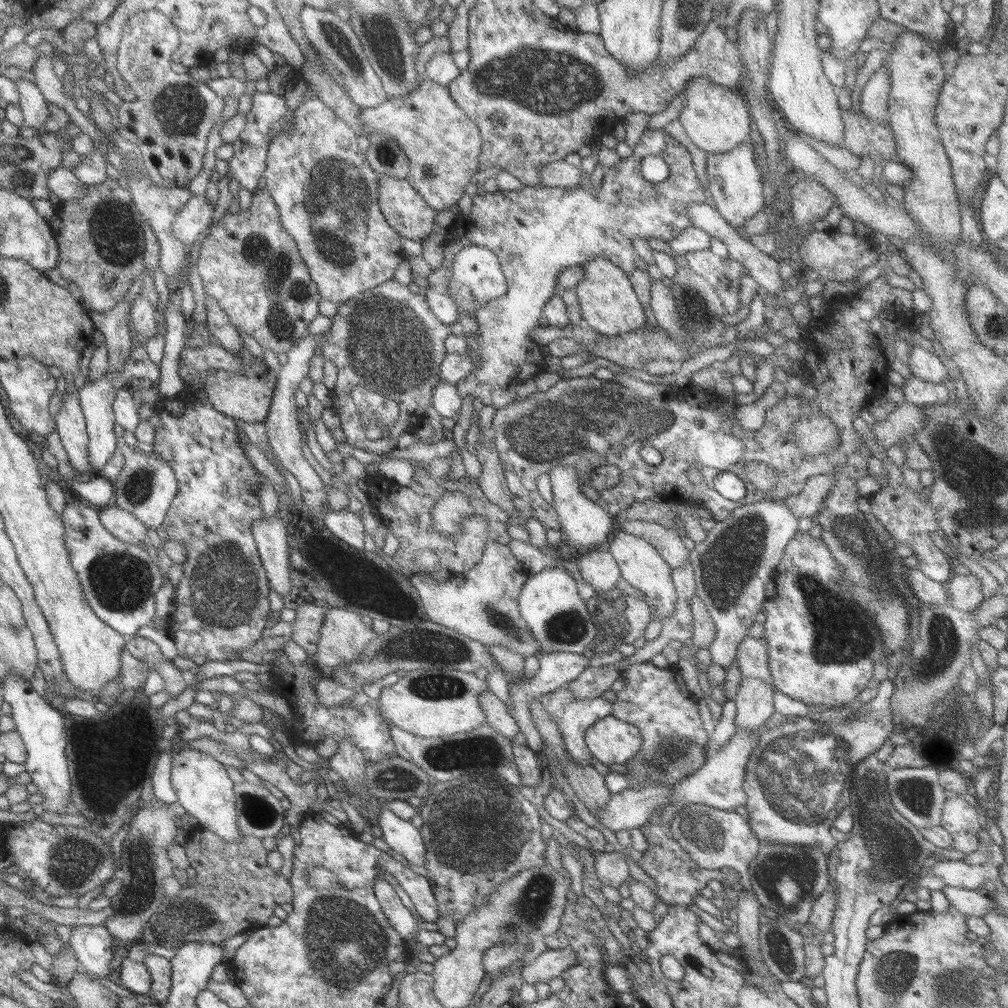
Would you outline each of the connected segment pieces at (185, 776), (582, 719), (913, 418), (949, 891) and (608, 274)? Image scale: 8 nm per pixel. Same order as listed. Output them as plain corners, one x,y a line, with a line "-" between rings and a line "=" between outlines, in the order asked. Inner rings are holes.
181,746
175,748
174,754
170,755
170,784
175,793
175,802
185,810
189,819
195,819
197,827
215,832
222,840
236,841
242,836
236,826
235,796
232,783
225,772
225,768
214,760
209,754
198,752
=
559,688
541,696
538,702
546,716
549,716
550,722
555,724
557,733
560,734
564,756
575,765
594,767
595,763
592,755
587,751
584,744
584,733
588,727
591,727
591,724
610,715
612,704
606,702
601,695
590,700
577,701
570,696
570,693
565,688
=
903,402
896,405
880,422
871,425
871,434
877,446
891,446
900,439
910,439
925,425
923,407
=
945,886
940,891
943,892
948,906
957,908
957,912
961,912
965,916
981,917
985,911
999,911
988,892
965,890
952,886
=
591,258
582,265
581,281
572,289
577,296
581,324
602,336
620,336
636,332
645,323
641,303
633,293
623,270
605,258

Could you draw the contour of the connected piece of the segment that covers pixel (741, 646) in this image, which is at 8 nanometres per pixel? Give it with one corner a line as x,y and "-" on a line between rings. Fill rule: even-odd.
745,637
737,643
737,668
740,676
761,680
774,690
768,672
767,644
763,638

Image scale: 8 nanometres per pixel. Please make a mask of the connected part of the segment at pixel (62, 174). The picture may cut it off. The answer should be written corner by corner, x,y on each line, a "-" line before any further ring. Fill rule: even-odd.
57,167
47,171
47,191
52,200
58,202
73,202
85,197
88,186
81,184
72,168

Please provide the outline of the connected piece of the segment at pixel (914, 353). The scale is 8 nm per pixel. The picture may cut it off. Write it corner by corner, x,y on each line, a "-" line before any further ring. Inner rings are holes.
910,346
908,348
907,366
909,374
923,381
930,383
942,383
949,370
943,366
934,354
919,348
919,346

